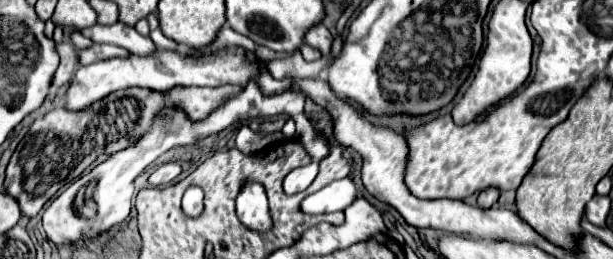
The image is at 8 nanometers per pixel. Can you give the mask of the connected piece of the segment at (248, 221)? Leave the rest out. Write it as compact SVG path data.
M245 182L237 196L237 216L251 230L271 228L265 188L257 182Z

